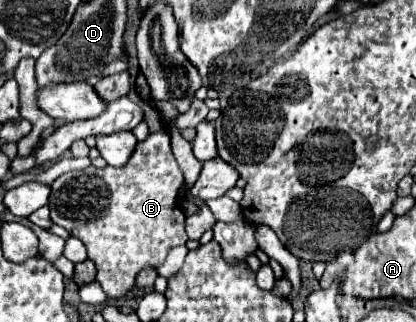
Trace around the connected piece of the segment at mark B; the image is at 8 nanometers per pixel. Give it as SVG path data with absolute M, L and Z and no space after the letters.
M161 131L161 133L149 133L147 141L141 141L137 145L125 169L113 169L113 167L97 169L89 165L87 169L81 171L63 173L53 181L47 205L51 209L53 223L67 229L71 237L83 241L87 249L87 257L95 263L97 283L103 287L109 299L117 299L127 295L127 291L135 285L135 277L141 269L159 267L165 261L169 249L187 243L185 213L177 203L177 191L183 183L185 179L171 153L169 137L165 131Z

